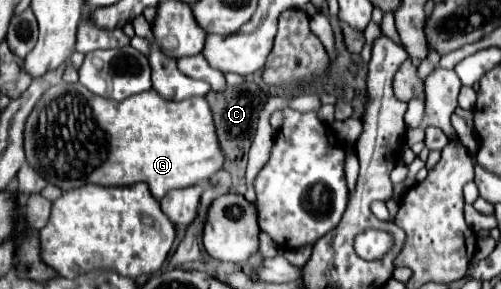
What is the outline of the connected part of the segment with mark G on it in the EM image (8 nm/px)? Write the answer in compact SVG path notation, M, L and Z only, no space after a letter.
M61 81L61 83L53 85L53 87L49 87L41 95L41 99L37 101L37 107L33 107L33 111L29 113L29 119L25 121L25 135L23 135L23 139L25 139L25 157L27 157L27 163L45 181L57 185L63 191L81 187L85 183L95 183L95 185L133 185L133 183L145 181L149 185L149 189L151 189L151 195L155 199L161 199L171 189L189 187L189 185L195 185L195 183L201 183L201 181L209 179L223 165L223 153L221 153L219 143L217 143L217 135L215 135L215 127L213 127L213 115L211 115L211 109L209 109L209 103L205 101L205 97L193 97L193 99L183 99L181 103L173 103L173 101L161 99L151 89L149 91L143 91L141 95L131 95L129 99L125 99L121 103L113 103L111 99L101 99L99 95L89 93L87 87L81 87L81 83L65 83L65 81Z

